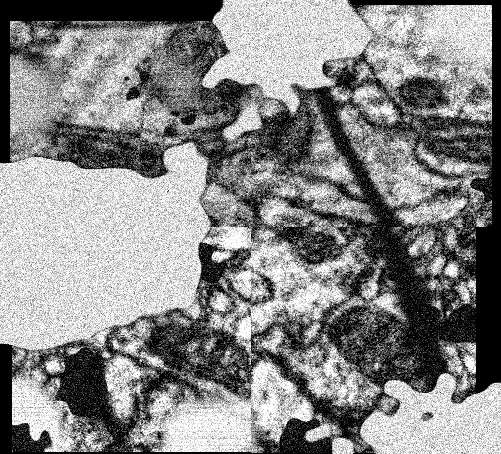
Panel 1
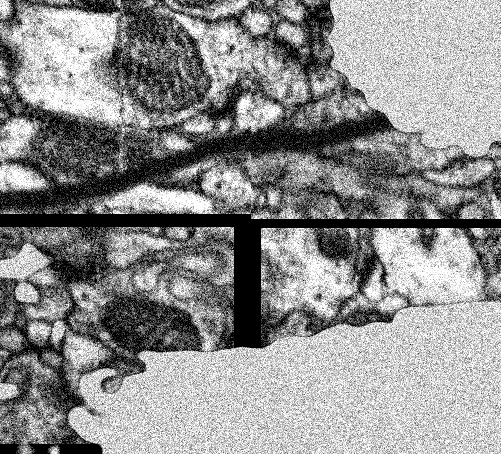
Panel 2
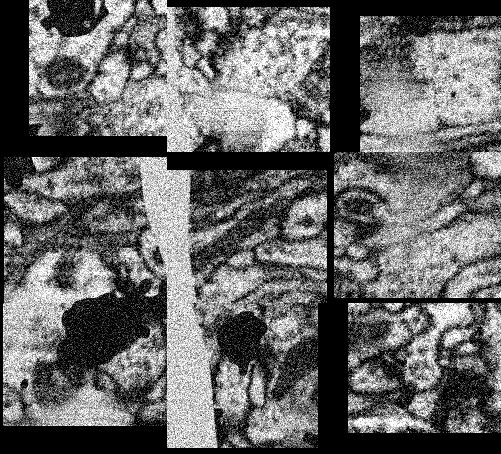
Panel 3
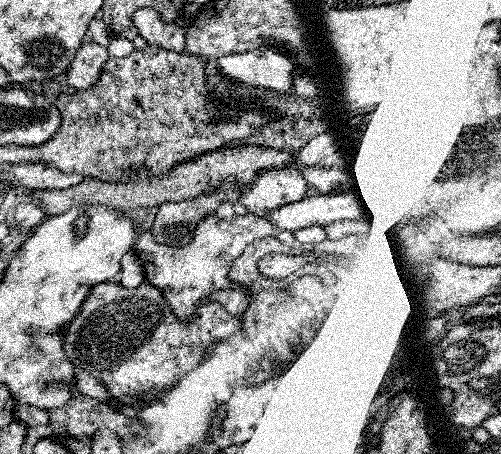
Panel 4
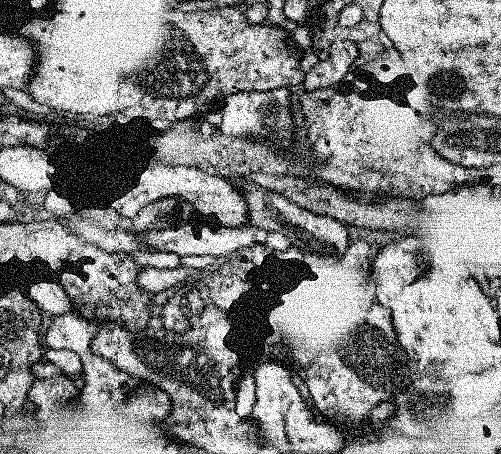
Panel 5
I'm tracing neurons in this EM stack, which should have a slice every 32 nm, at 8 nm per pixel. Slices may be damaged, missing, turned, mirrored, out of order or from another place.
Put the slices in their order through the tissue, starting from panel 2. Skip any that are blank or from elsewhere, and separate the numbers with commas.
2, 4, 1, 5, 3

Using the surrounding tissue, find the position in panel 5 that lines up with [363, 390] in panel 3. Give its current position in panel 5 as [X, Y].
[157, 413]

